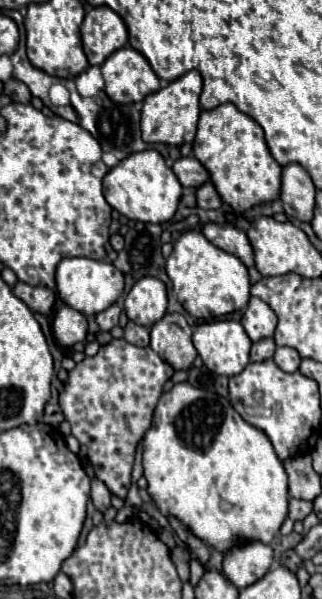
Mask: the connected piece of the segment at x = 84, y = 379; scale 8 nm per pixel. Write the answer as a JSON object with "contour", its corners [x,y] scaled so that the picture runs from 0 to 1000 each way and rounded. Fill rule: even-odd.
{"contour":[[[348,566],[348,573],[311,579],[298,596],[267,596],[211,623],[211,636],[199,639],[199,653],[186,656],[193,689],[224,710],[224,726],[273,746],[273,766],[292,780],[298,796],[342,816],[348,826],[373,833],[391,830],[404,813],[422,743],[472,706],[478,679],[503,659],[509,639],[534,629],[534,623],[534,613],[497,603],[497,596],[466,579],[422,579],[391,573],[385,566]]]}

